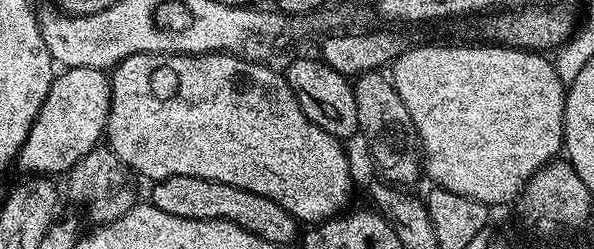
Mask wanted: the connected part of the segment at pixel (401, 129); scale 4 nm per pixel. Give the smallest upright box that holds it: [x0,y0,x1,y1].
[353,72,424,188]

